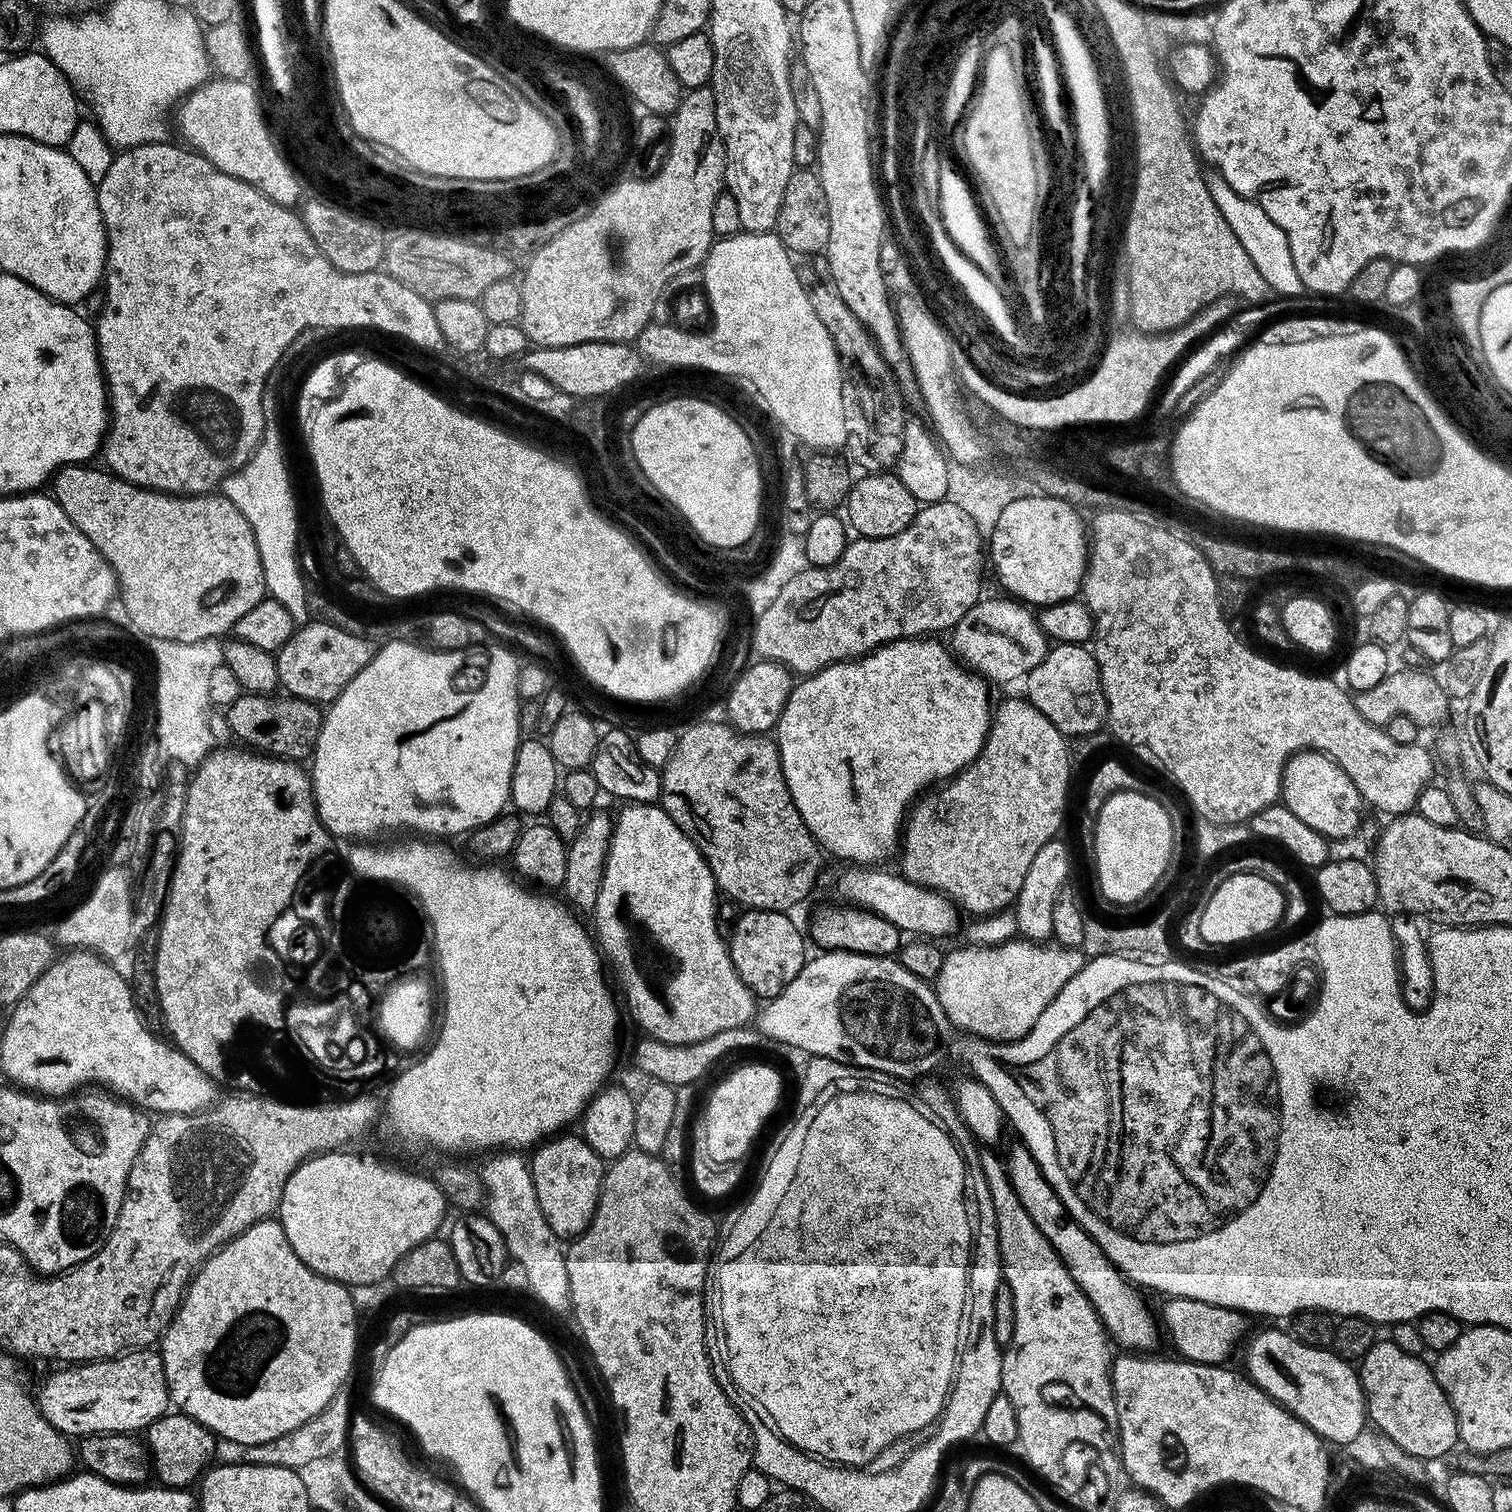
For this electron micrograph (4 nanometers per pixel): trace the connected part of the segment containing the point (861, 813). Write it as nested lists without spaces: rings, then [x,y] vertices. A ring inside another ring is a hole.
[[[913,638],[911,640],[891,640],[889,644],[883,644],[882,647],[874,649],[873,652],[869,652],[866,656],[857,656],[854,660],[839,660],[837,664],[826,666],[820,672],[805,675],[803,679],[801,679],[804,681],[802,681],[801,684],[799,681],[799,683],[793,687],[790,698],[786,702],[786,706],[780,715],[780,720],[775,726],[774,739],[776,744],[780,747],[782,770],[784,771],[784,777],[786,778],[786,786],[794,798],[794,806],[798,806],[798,814],[802,814],[802,822],[806,822],[810,834],[829,857],[831,857],[830,855],[841,856],[844,860],[850,860],[846,862],[851,862],[856,866],[880,866],[884,864],[883,860],[888,860],[891,856],[893,859],[893,857],[897,855],[898,849],[901,847],[902,829],[906,823],[906,817],[909,815],[910,809],[914,803],[914,798],[919,797],[925,790],[931,789],[937,782],[947,782],[951,780],[952,777],[958,775],[966,765],[974,763],[978,758],[978,754],[982,750],[982,746],[986,742],[986,738],[988,737],[988,727],[992,724],[992,714],[994,711],[994,700],[991,700],[991,698],[988,697],[988,688],[990,688],[989,681],[985,680],[980,673],[973,672],[971,668],[961,664],[947,643],[939,644],[936,640],[939,639]]]

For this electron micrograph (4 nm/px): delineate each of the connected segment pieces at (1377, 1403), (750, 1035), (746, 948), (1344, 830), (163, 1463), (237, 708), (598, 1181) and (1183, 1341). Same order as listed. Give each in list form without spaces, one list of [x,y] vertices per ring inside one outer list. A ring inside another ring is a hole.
[[[1378,1340],[1374,1346],[1367,1351],[1358,1366],[1360,1383],[1364,1388],[1365,1407],[1369,1419],[1376,1424],[1381,1431],[1380,1434],[1392,1439],[1402,1450],[1415,1457],[1423,1458],[1432,1462],[1434,1458],[1446,1455],[1459,1443],[1459,1432],[1457,1430],[1457,1416],[1453,1407],[1450,1406],[1445,1392],[1438,1385],[1435,1371],[1431,1365],[1424,1363],[1421,1357],[1408,1355],[1400,1351],[1397,1344],[1391,1340]]]
[[[745,1026],[722,1030],[702,1042],[693,1044],[667,1044],[661,1040],[644,1038],[636,1048],[632,1060],[642,1075],[648,1076],[649,1081],[668,1084],[672,1088],[683,1088],[695,1085],[695,1080],[700,1080],[727,1052],[736,1052],[739,1048],[756,1048],[766,1046],[767,1040],[755,1027]]]
[[[761,908],[741,911],[740,917],[730,929],[726,943],[728,953],[738,970],[738,978],[757,998],[771,998],[778,995],[783,988],[803,970],[810,952],[804,949],[806,936],[791,920],[788,912],[771,912]]]
[[[1297,752],[1288,759],[1280,795],[1285,808],[1290,809],[1306,826],[1318,830],[1329,841],[1344,840],[1360,828],[1360,819],[1366,813],[1364,799],[1358,794],[1358,786],[1350,782],[1346,770],[1320,752]]]
[[[179,1410],[159,1416],[153,1424],[148,1425],[146,1435],[151,1471],[156,1471],[156,1476],[160,1479],[157,1481],[166,1488],[191,1489],[213,1463],[212,1455],[216,1452],[216,1444],[218,1445],[217,1437],[209,1428]]]
[[[242,692],[224,713],[237,741],[265,755],[297,762],[311,757],[323,724],[323,711],[319,705],[286,694],[267,696]]]
[[[557,1134],[545,1139],[535,1145],[531,1153],[533,1156],[530,1156],[538,1206],[546,1222],[550,1222],[550,1230],[561,1238],[575,1238],[592,1223],[606,1171],[605,1161],[590,1147],[583,1135],[568,1135]]]
[[[1170,1296],[1167,1297],[1167,1299],[1165,1299],[1163,1302],[1165,1304],[1162,1305],[1160,1308],[1161,1321],[1159,1320],[1159,1323],[1162,1325],[1162,1328],[1162,1323],[1164,1323],[1164,1328],[1166,1331],[1168,1331],[1168,1340],[1170,1343],[1173,1344],[1174,1347],[1176,1347],[1175,1355],[1177,1357],[1189,1360],[1190,1362],[1194,1362],[1195,1364],[1219,1364],[1221,1366],[1224,1366],[1229,1363],[1228,1359],[1231,1358],[1232,1351],[1234,1351],[1236,1348],[1236,1343],[1238,1343],[1238,1348],[1238,1345],[1245,1339],[1244,1331],[1247,1330],[1248,1323],[1250,1323],[1250,1320],[1249,1317],[1243,1312],[1236,1312],[1235,1310],[1233,1310],[1233,1308],[1219,1308],[1218,1306],[1214,1306],[1213,1304],[1207,1304],[1206,1302],[1198,1302],[1194,1298],[1182,1298],[1181,1296]]]

